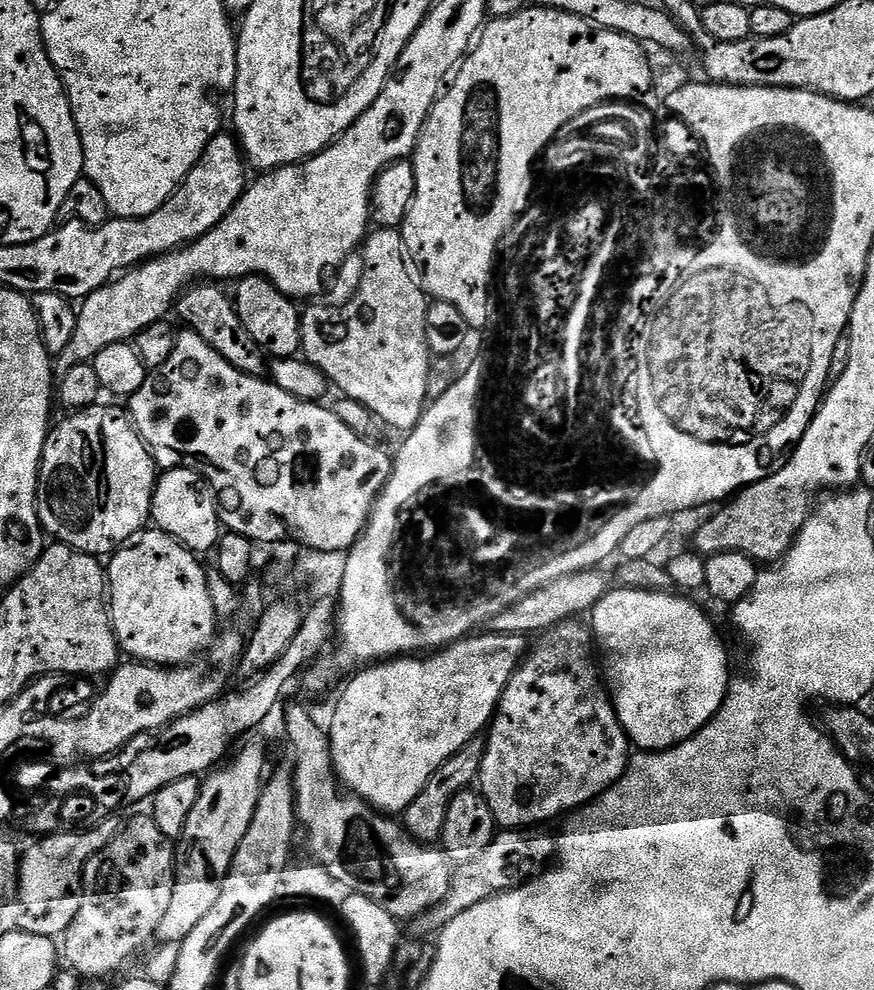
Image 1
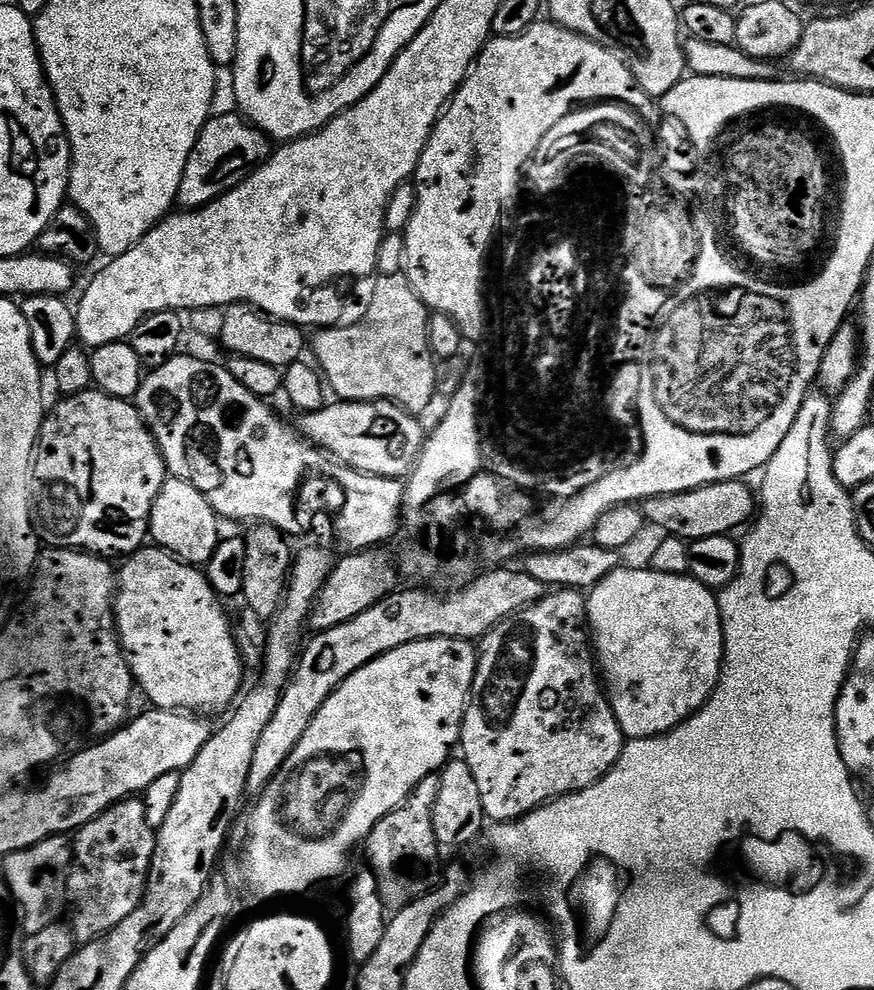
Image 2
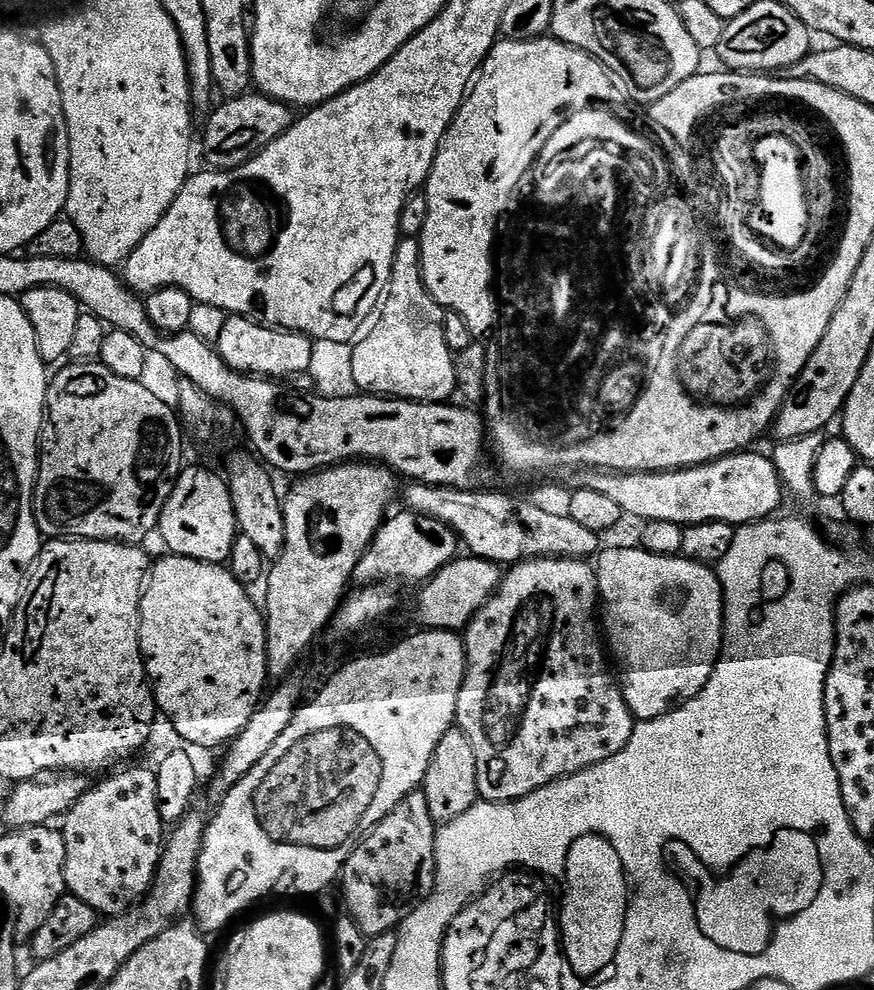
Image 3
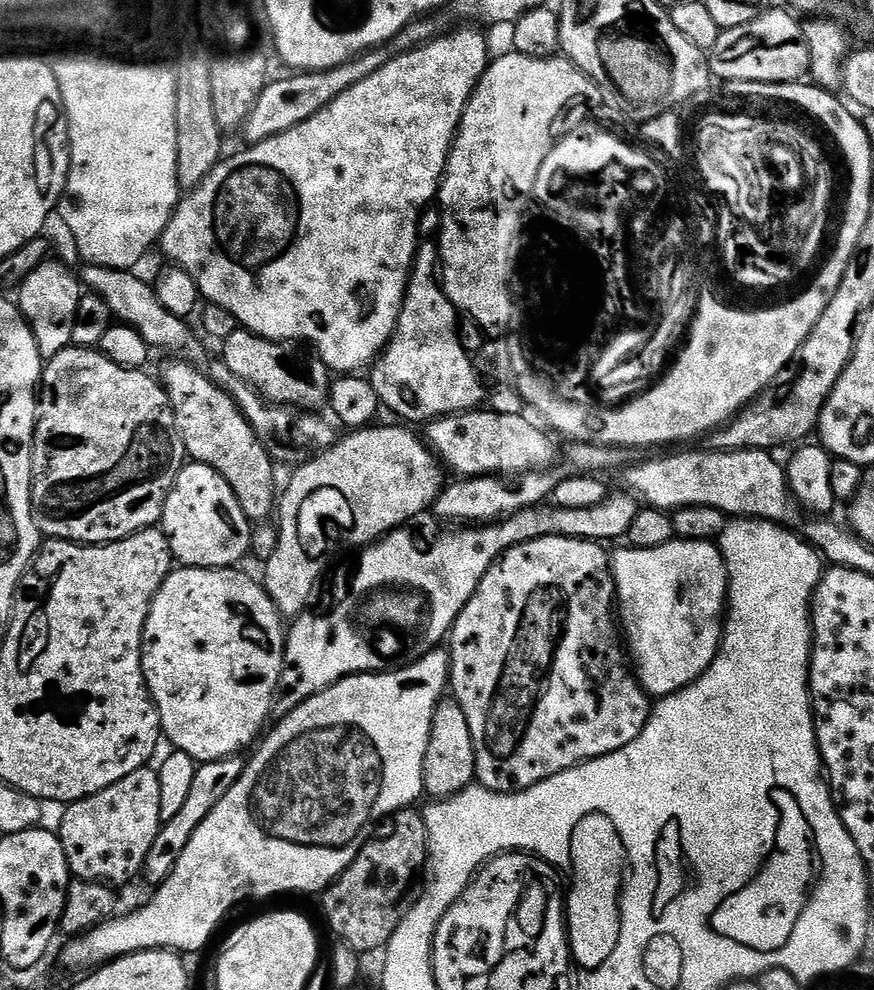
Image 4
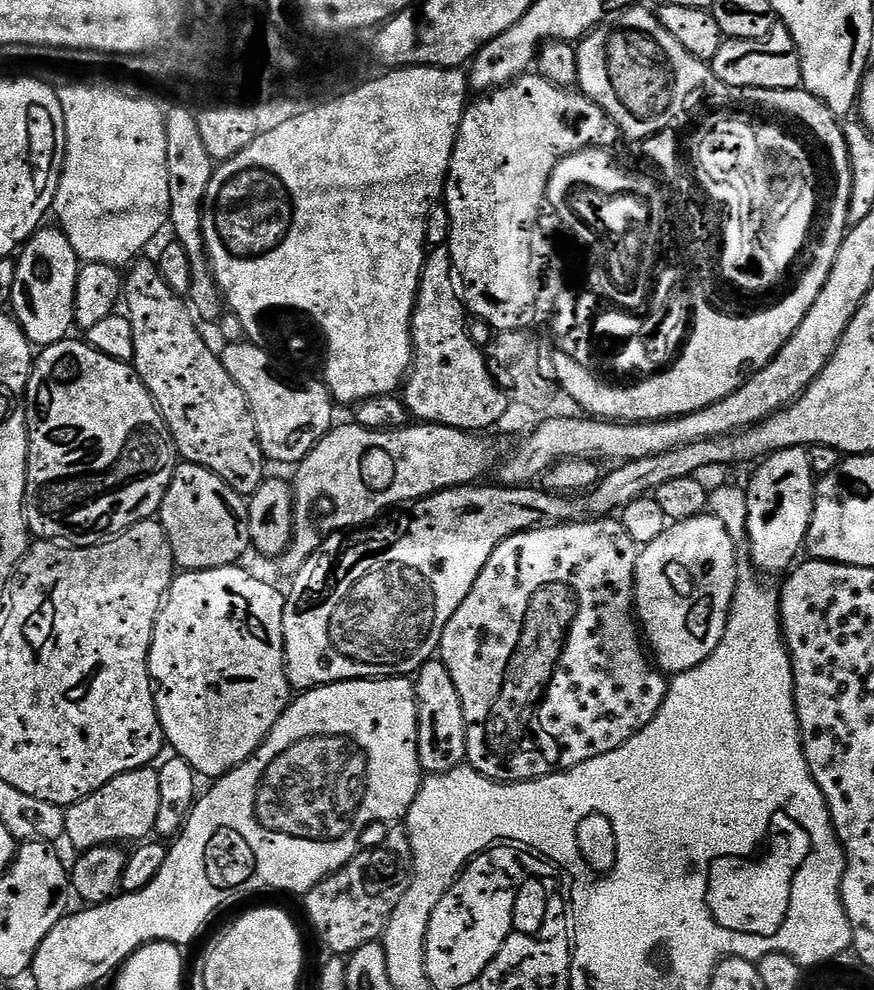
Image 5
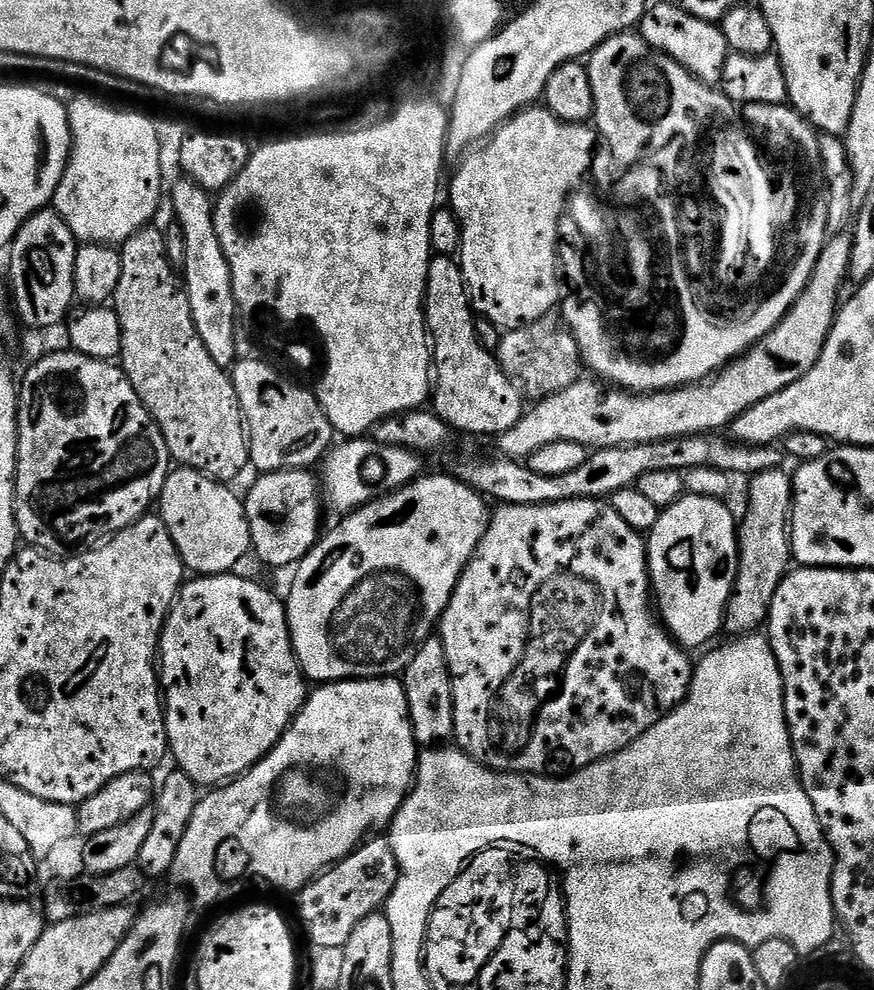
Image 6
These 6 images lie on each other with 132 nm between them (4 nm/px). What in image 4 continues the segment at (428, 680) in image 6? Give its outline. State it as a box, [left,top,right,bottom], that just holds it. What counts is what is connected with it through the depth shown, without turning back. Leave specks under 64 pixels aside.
[422,698,476,801]

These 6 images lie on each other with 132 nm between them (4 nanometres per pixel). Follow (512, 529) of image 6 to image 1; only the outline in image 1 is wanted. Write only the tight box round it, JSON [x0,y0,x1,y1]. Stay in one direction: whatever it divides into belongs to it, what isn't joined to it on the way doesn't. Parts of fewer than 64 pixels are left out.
[478,622,630,830]

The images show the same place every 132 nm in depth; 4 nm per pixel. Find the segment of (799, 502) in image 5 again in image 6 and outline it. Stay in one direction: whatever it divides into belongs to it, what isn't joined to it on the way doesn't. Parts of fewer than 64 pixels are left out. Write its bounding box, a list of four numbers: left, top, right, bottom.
[724,468,793,634]

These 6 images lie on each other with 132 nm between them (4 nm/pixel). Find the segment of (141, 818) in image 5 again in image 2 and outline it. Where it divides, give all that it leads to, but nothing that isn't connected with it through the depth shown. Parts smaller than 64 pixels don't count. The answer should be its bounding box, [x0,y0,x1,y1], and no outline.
[68,798,161,944]

